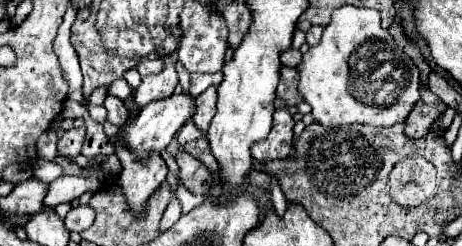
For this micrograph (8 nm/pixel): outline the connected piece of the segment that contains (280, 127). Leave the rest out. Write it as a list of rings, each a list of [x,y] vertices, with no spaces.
[[[276,109],[274,111],[274,121],[272,121],[272,131],[268,133],[266,139],[254,143],[250,147],[252,157],[256,161],[272,161],[272,159],[286,159],[292,147],[292,129],[294,129],[294,119],[286,109]]]

